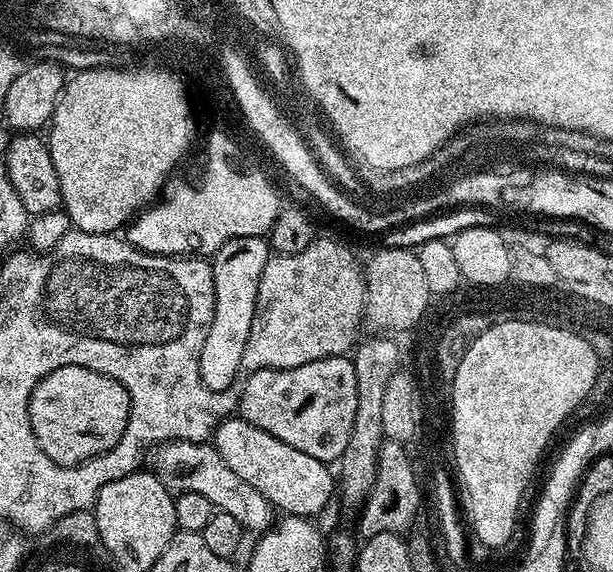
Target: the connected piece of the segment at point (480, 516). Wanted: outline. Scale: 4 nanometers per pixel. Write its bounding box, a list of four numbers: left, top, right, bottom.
[452,321,594,547]

